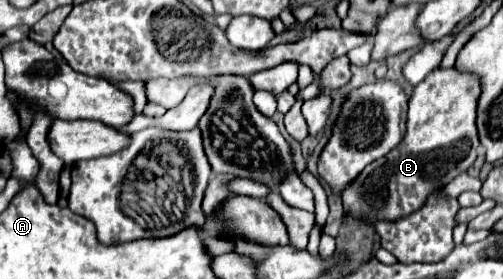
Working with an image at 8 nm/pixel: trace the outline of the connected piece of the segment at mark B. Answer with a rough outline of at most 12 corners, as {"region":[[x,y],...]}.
{"region":[[436,67],[408,131],[344,191],[400,219],[476,161],[480,77]]}

